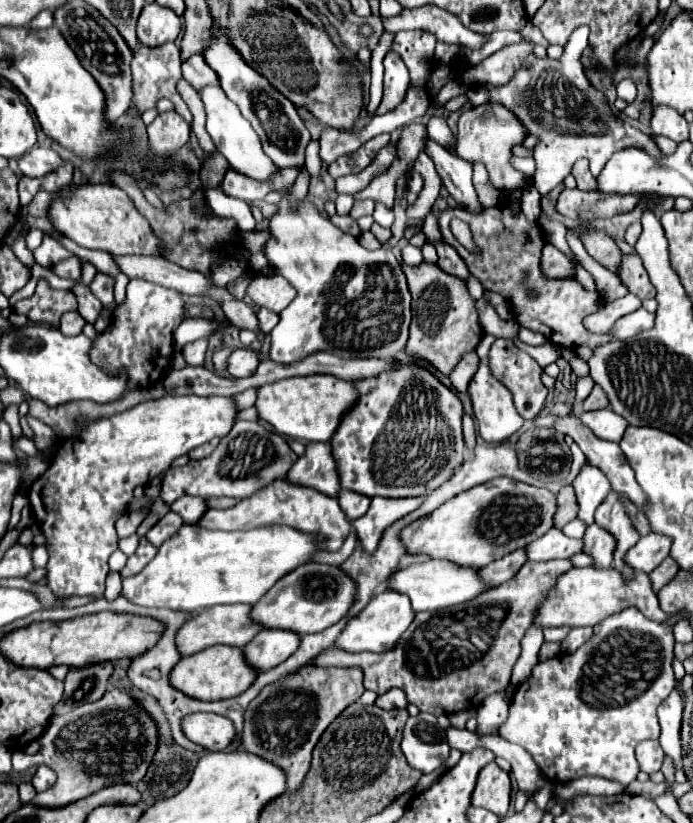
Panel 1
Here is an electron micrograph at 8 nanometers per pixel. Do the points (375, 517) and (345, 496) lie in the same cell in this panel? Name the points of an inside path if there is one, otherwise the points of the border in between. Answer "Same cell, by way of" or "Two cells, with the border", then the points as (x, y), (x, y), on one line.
Two cells, with the border (351, 521), (357, 520), (358, 518), (361, 518), (364, 514), (366, 514), (366, 512), (370, 509), (371, 499)

